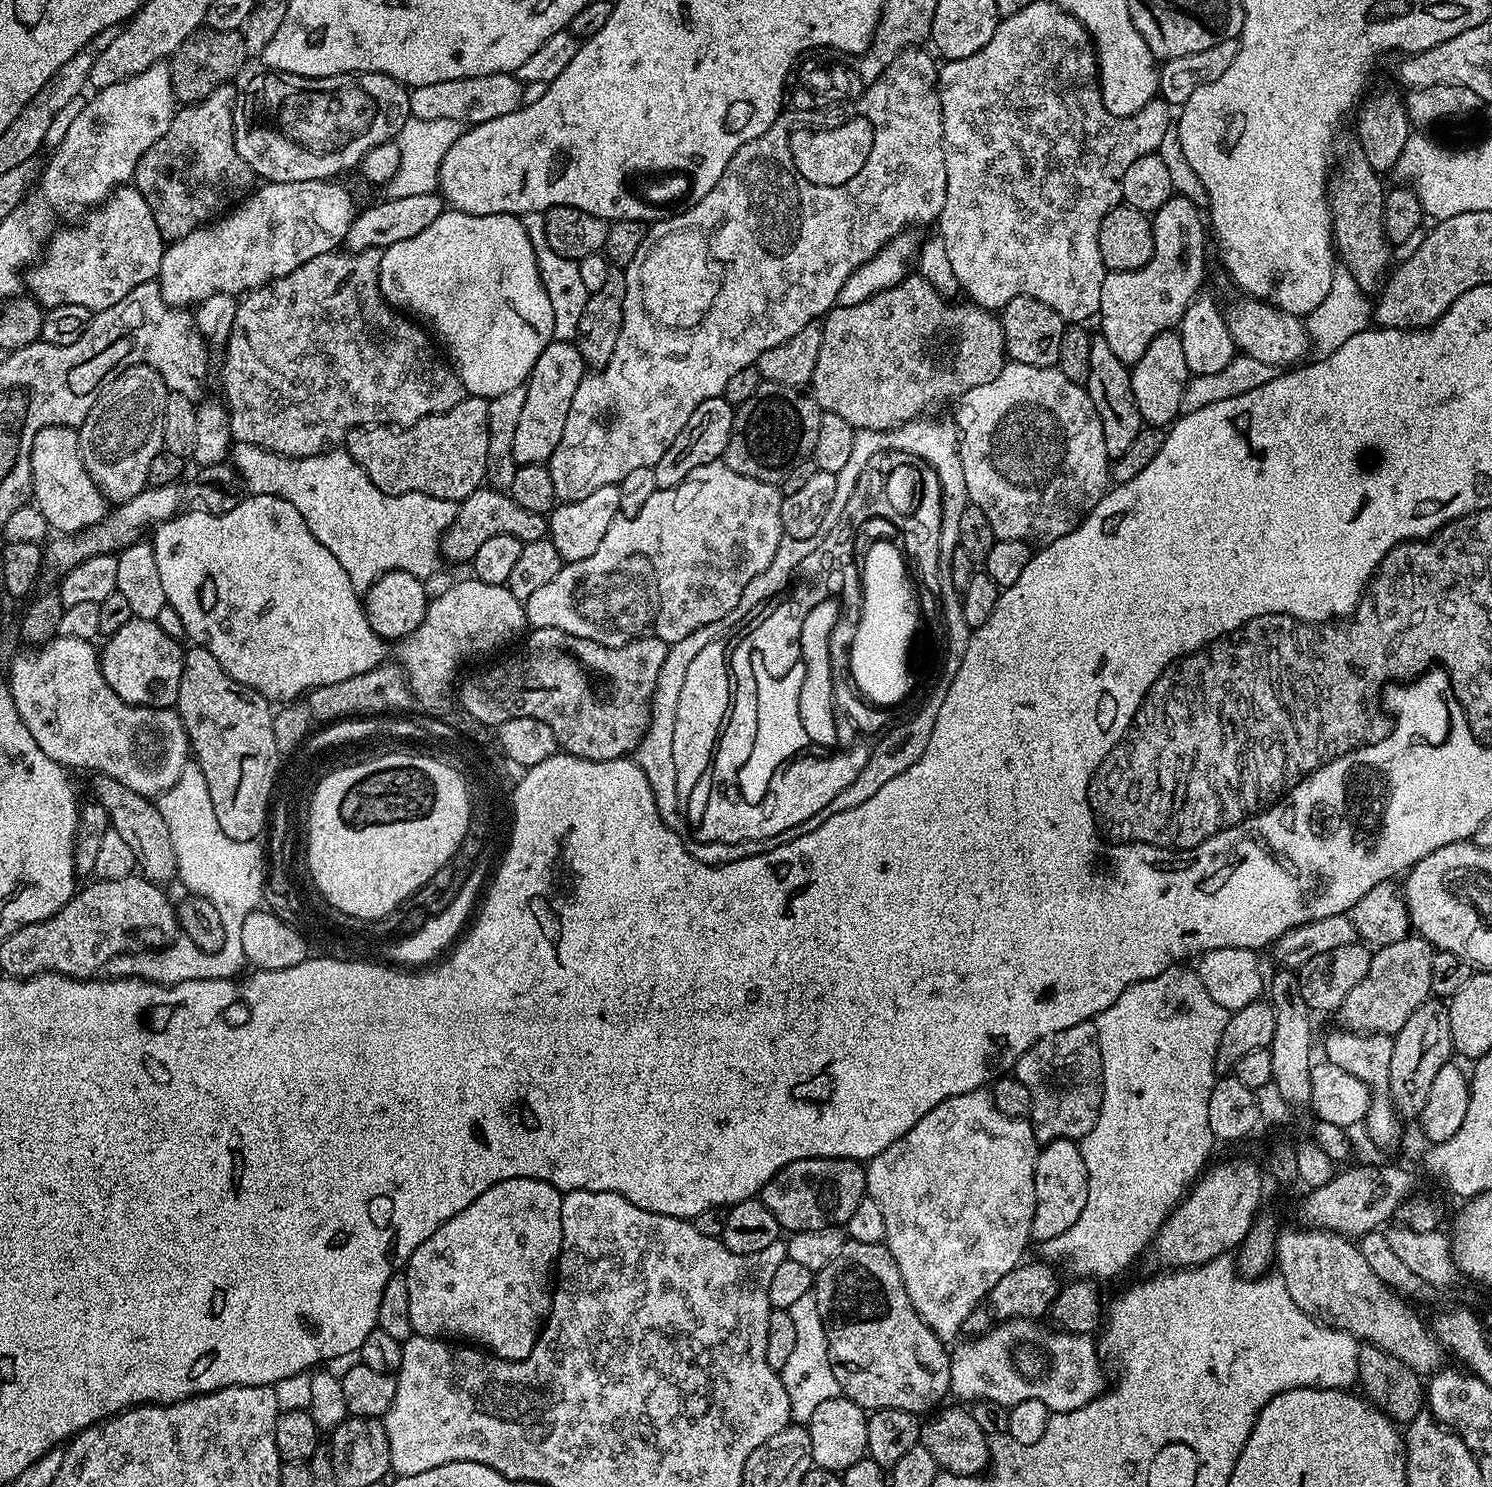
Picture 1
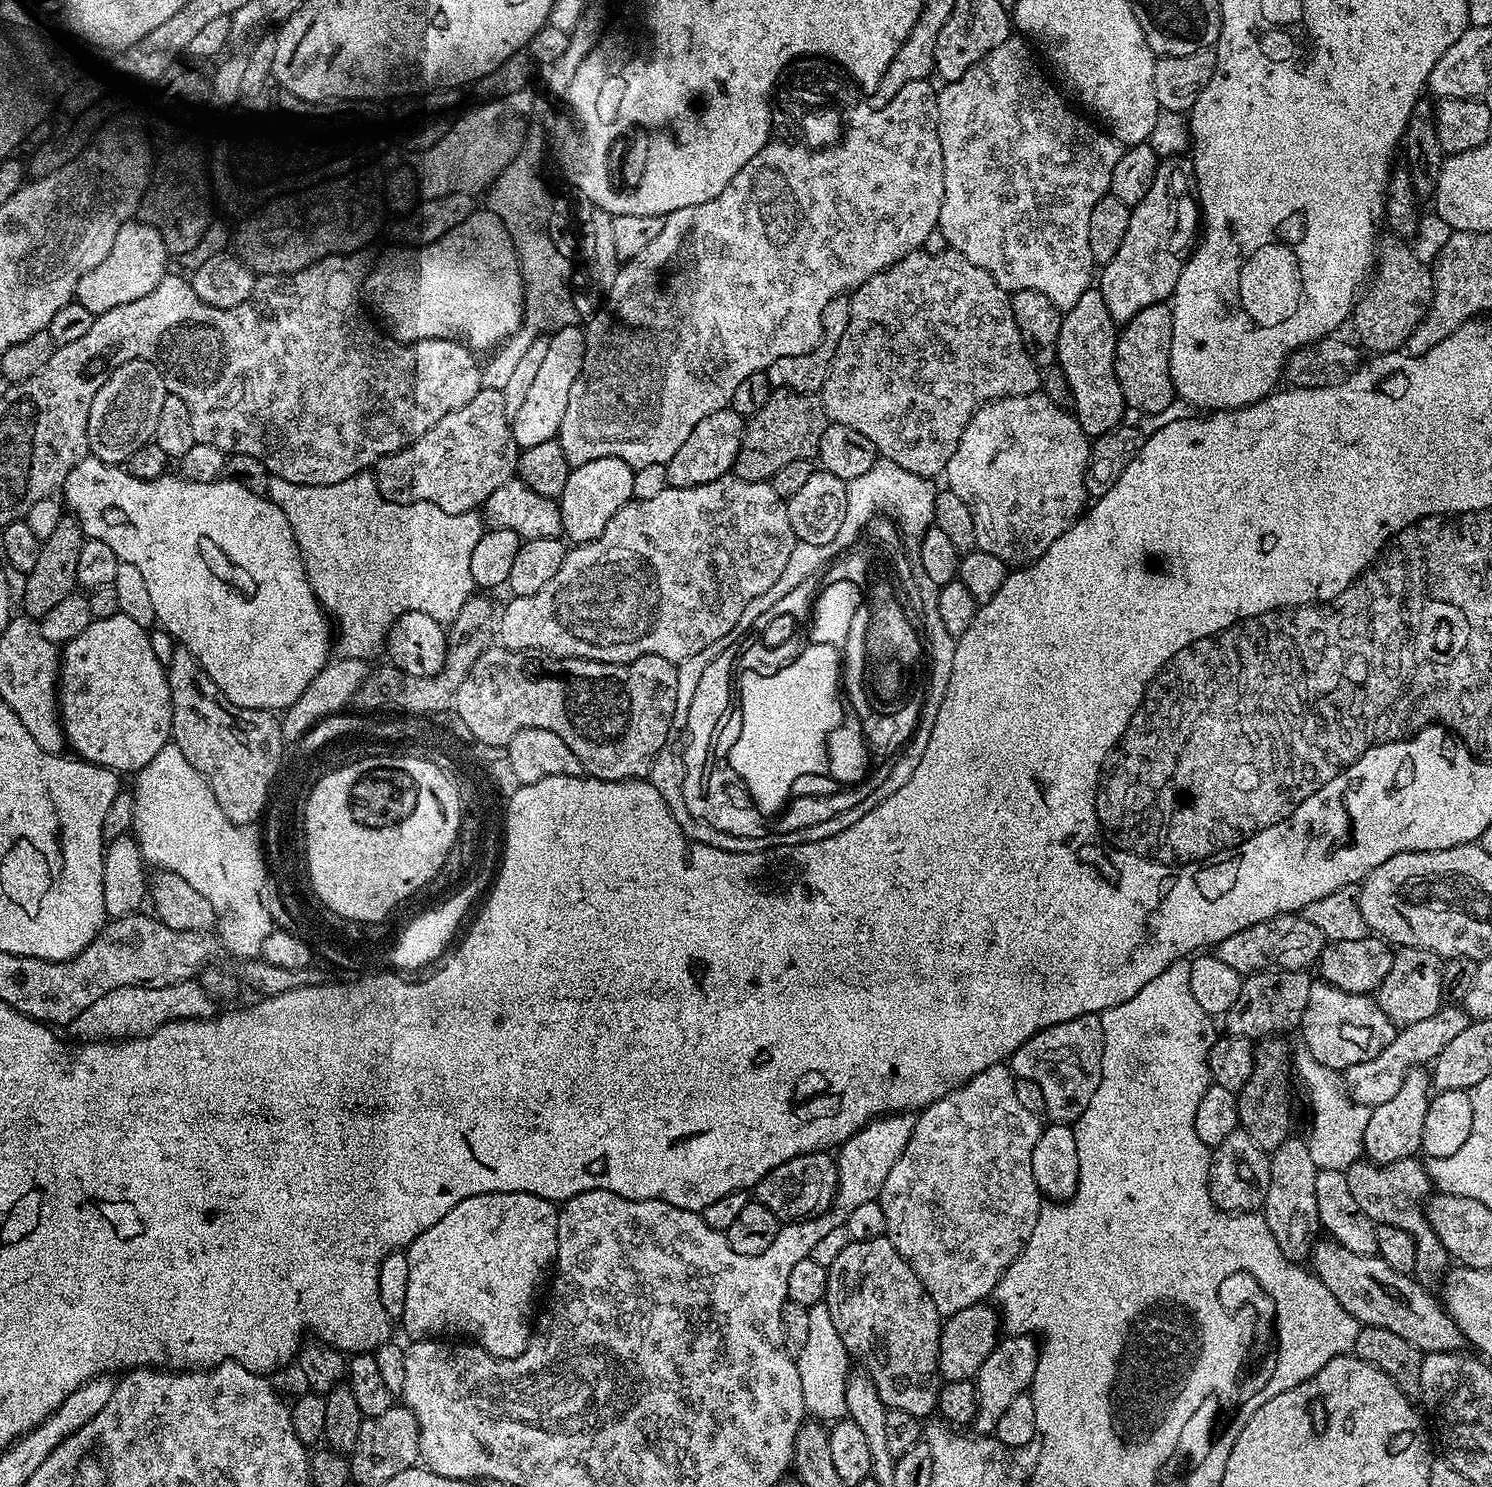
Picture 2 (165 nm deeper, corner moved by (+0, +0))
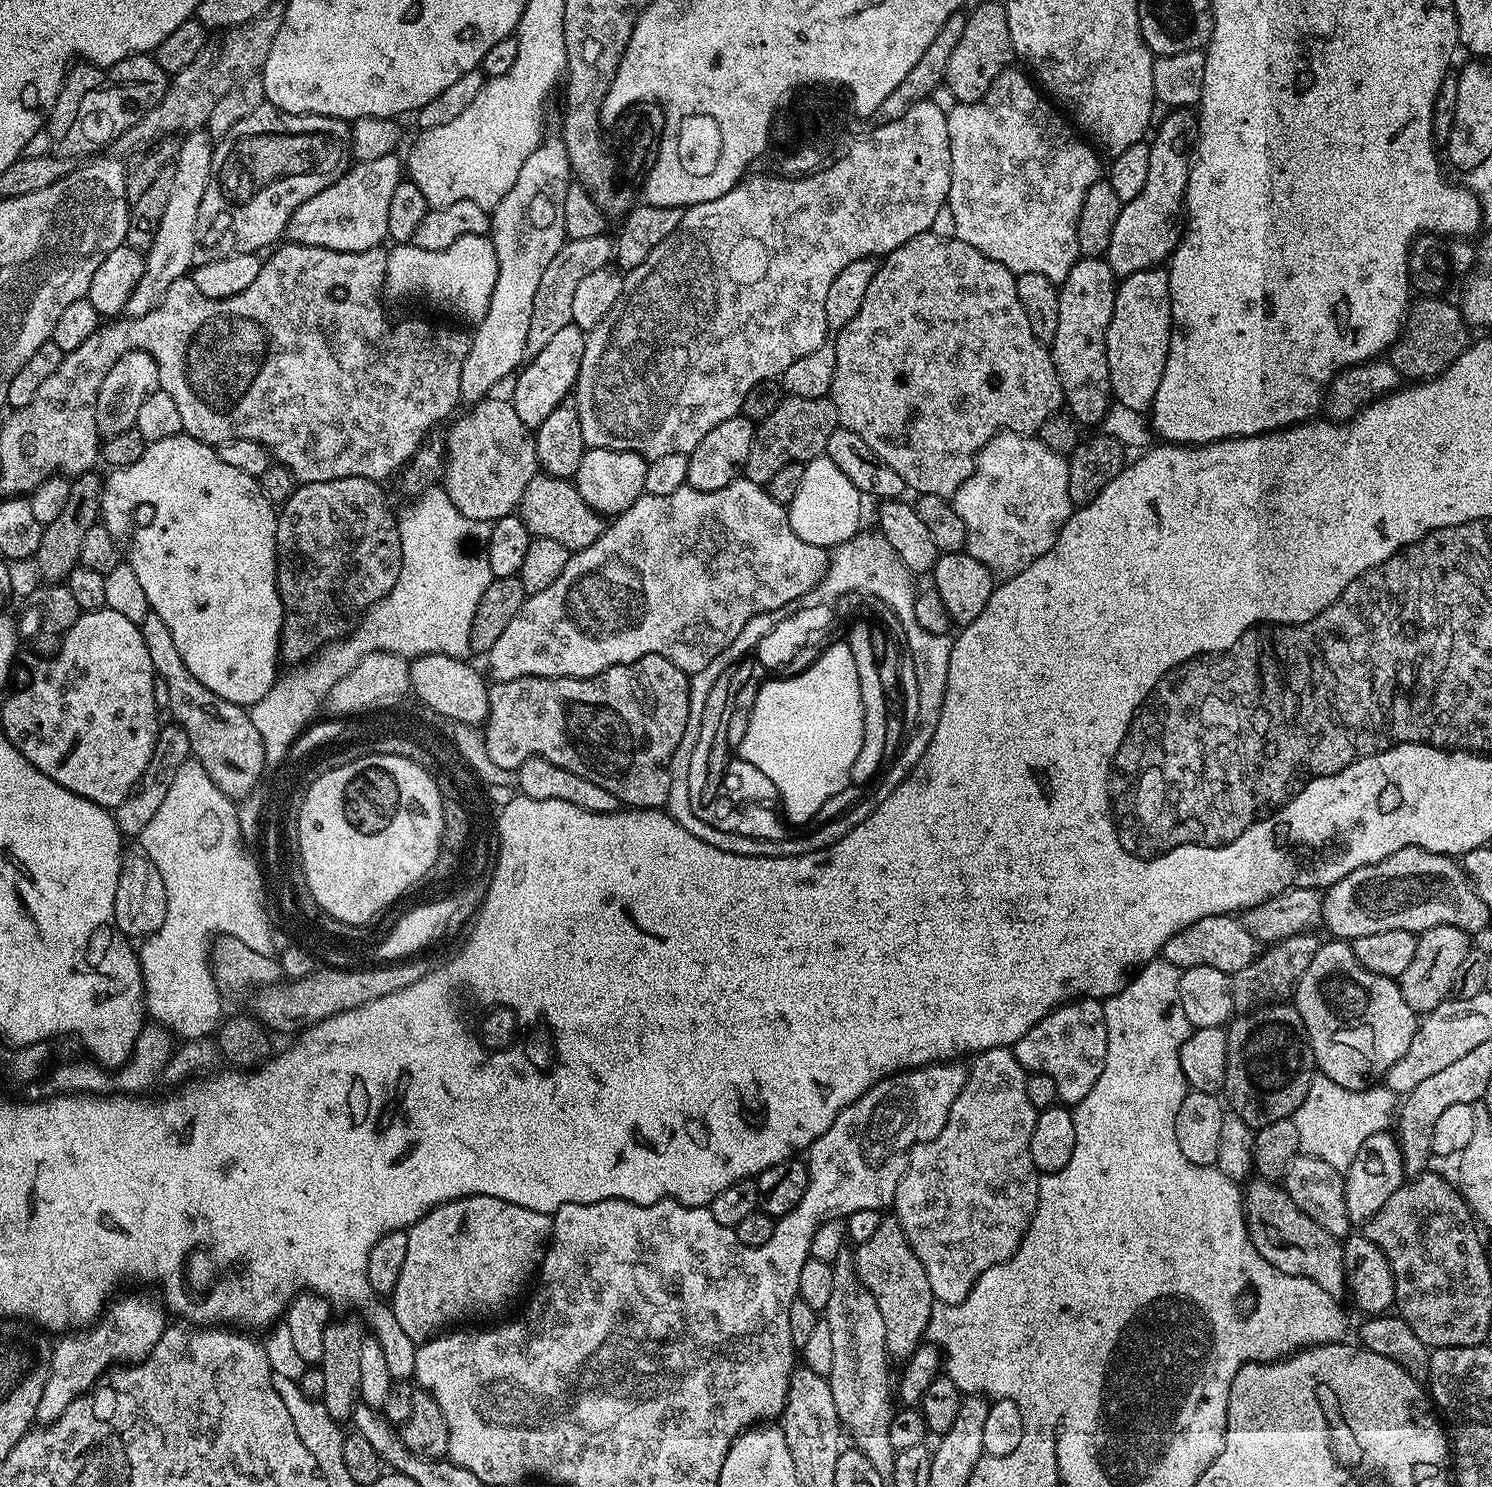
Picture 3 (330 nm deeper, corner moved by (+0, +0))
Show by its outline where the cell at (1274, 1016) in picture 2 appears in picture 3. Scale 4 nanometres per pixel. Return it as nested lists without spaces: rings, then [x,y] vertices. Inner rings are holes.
[[[1303,932],[1285,940],[1278,940],[1267,945],[1250,966],[1231,973],[1232,1006],[1236,1010],[1251,1010],[1262,1008],[1265,1004],[1279,1004],[1287,1001],[1295,993],[1296,983],[1302,978],[1306,966],[1320,949],[1321,937]]]

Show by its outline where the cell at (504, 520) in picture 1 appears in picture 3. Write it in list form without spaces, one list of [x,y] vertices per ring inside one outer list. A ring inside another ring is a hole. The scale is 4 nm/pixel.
[[[543,474],[530,478],[518,505],[518,515],[531,536],[554,538],[554,542],[562,542],[569,553],[581,552],[586,546],[598,542],[606,527],[605,517],[582,502],[582,494],[578,494],[572,480]]]

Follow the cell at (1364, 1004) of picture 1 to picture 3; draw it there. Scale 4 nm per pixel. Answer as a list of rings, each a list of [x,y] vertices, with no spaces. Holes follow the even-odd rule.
[[[1449,924],[1431,927],[1430,930],[1419,933],[1417,940],[1418,948],[1414,959],[1398,978],[1398,983],[1406,1004],[1416,1013],[1424,1016],[1443,1004],[1449,997],[1456,968],[1461,965],[1468,951],[1472,949],[1472,942],[1470,942],[1469,933]]]

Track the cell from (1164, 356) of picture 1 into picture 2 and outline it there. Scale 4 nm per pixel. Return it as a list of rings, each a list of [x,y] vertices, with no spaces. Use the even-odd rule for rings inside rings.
[[[1167,303],[1146,306],[1119,329],[1116,337],[1114,370],[1118,386],[1122,386],[1124,403],[1137,414],[1165,410],[1174,399],[1170,378],[1170,342],[1172,341],[1172,310]]]

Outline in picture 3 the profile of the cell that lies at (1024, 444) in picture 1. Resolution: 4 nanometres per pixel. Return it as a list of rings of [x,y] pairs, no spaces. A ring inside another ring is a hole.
[[[1007,430],[997,432],[976,455],[976,469],[950,497],[950,503],[966,526],[965,549],[971,556],[978,558],[978,562],[982,562],[982,566],[986,566],[993,577],[1001,581],[1009,580],[1042,558],[1042,554],[1054,546],[1062,526],[1072,517],[1074,505],[1070,498],[1068,456],[1050,450],[1050,446],[1043,444],[1035,435]]]

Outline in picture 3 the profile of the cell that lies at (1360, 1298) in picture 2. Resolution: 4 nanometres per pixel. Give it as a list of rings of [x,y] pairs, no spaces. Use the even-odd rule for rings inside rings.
[[[1251,1179],[1242,1192],[1242,1215],[1252,1245],[1280,1273],[1310,1278],[1336,1299],[1345,1295],[1343,1243],[1294,1206],[1293,1199],[1281,1185],[1269,1180]]]

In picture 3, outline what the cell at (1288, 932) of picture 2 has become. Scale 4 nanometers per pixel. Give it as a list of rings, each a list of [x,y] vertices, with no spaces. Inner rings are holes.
[[[1229,914],[1207,916],[1186,926],[1186,930],[1174,934],[1174,938],[1166,942],[1162,958],[1181,970],[1205,964],[1214,966],[1214,970],[1231,974],[1250,966],[1250,962],[1254,962],[1261,951],[1262,945],[1254,938],[1254,934],[1250,934],[1250,930],[1246,930],[1246,926],[1235,915]]]

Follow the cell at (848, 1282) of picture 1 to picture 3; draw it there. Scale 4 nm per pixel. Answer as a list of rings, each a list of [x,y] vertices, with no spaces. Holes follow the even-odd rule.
[[[895,1218],[881,1219],[878,1230],[866,1242],[855,1245],[854,1263],[856,1273],[878,1302],[882,1310],[882,1322],[886,1322],[886,1346],[889,1357],[904,1362],[925,1339],[928,1323],[932,1317],[934,1301],[926,1270],[908,1244],[902,1226]]]

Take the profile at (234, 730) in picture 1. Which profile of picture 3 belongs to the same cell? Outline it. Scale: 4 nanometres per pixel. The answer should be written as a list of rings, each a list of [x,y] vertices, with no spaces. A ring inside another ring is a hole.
[[[148,611],[146,618],[142,618],[140,623],[140,633],[142,642],[146,642],[146,651],[150,654],[152,668],[156,671],[157,677],[166,683],[170,692],[170,700],[167,707],[169,713],[172,712],[171,719],[180,725],[182,730],[186,730],[186,738],[190,738],[192,747],[191,755],[214,778],[214,786],[222,790],[227,796],[233,798],[246,798],[260,781],[263,774],[263,746],[262,738],[258,738],[258,730],[254,727],[254,722],[247,707],[235,704],[232,700],[218,698],[216,692],[206,690],[190,670],[186,670],[186,662],[178,654],[178,646],[174,646],[174,637],[170,635],[170,630],[166,630],[166,622],[158,618],[158,614]]]

